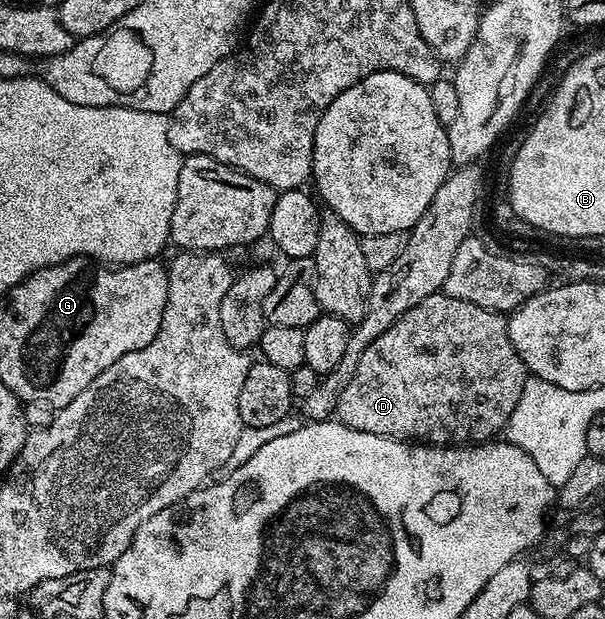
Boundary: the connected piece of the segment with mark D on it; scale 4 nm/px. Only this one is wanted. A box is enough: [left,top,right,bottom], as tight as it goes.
[335,292,526,444]

